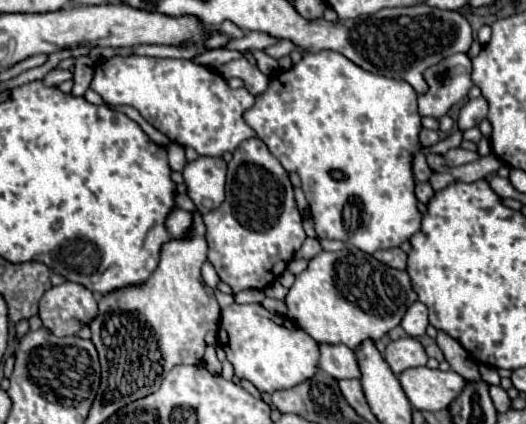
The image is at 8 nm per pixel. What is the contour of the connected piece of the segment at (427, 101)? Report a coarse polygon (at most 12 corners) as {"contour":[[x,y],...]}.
{"contour":[[453,54],[423,72],[419,114],[441,118],[467,96],[471,60]]}

